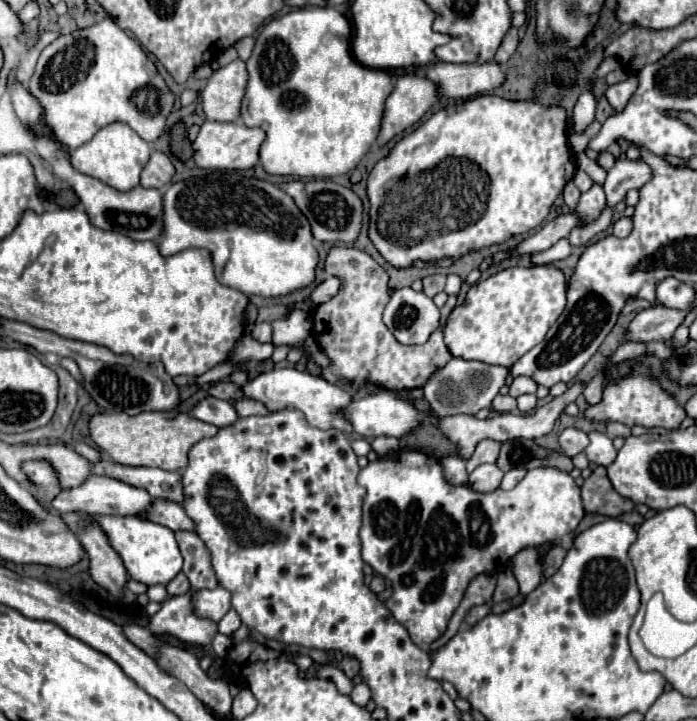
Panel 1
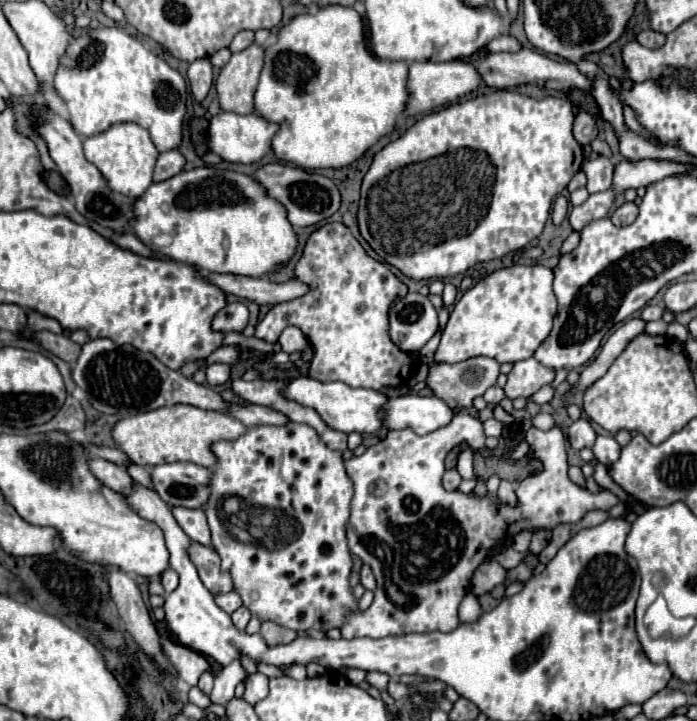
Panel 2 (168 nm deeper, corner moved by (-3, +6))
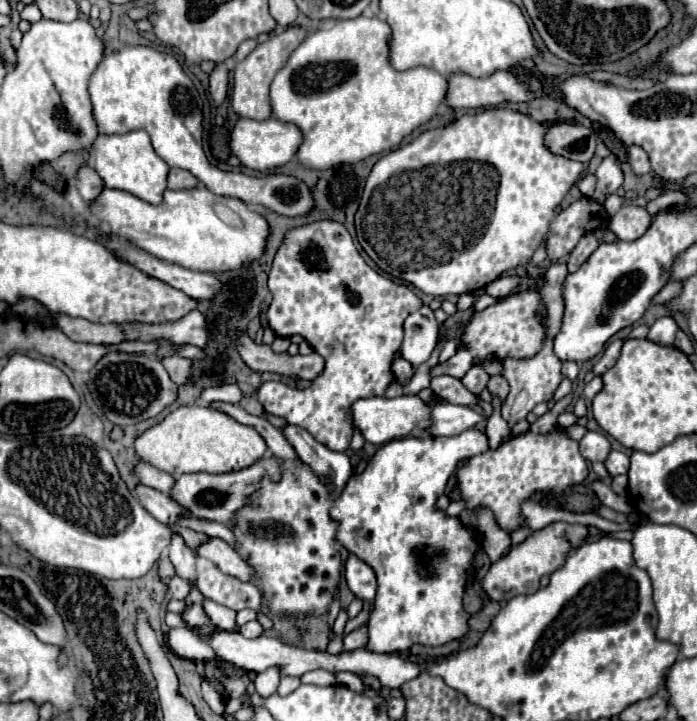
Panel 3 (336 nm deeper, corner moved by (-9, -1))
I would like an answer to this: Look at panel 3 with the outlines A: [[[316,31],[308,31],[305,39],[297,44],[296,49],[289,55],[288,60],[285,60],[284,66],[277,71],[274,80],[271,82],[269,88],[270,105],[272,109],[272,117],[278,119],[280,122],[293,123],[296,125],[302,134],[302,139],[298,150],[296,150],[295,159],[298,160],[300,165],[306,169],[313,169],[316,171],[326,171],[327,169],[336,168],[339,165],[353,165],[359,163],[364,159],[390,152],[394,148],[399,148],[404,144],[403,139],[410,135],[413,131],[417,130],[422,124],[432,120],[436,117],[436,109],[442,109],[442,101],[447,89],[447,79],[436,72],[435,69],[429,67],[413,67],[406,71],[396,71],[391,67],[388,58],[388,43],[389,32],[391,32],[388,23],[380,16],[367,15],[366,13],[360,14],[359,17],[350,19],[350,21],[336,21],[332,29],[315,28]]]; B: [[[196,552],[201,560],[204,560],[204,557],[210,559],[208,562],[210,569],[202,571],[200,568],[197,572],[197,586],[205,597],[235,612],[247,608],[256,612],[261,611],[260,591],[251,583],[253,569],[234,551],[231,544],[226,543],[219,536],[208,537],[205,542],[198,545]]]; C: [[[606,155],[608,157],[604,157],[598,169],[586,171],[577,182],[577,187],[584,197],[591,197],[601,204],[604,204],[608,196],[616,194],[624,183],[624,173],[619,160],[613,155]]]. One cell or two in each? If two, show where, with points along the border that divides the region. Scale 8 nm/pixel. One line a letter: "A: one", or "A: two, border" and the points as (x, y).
A: one
B: two, border (210, 564), (216, 565), (227, 574), (250, 582)
C: two, border (593, 170), (596, 182), (591, 196)

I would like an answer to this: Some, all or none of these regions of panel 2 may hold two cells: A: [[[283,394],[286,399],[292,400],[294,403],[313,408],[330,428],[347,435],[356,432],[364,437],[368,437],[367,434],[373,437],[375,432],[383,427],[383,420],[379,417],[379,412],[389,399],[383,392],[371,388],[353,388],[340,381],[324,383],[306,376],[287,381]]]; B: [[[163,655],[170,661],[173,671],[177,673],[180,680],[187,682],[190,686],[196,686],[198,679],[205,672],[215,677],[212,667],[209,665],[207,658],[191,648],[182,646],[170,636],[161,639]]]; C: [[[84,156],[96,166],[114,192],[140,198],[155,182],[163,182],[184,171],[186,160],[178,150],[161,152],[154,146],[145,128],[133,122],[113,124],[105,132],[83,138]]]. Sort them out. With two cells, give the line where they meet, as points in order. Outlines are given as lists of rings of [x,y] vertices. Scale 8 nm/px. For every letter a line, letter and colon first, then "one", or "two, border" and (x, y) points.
A: one
B: one
C: two, border (159, 153), (152, 173), (153, 182)

